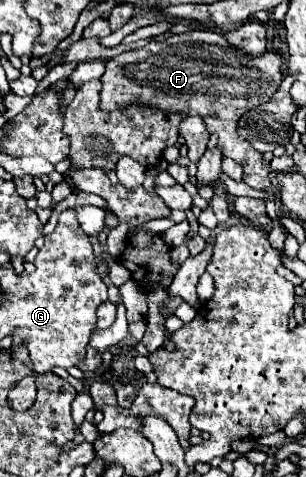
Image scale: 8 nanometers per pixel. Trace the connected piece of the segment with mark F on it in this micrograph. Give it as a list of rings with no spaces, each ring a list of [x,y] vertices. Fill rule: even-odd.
[[[194,30],[188,34],[170,34],[162,42],[150,42],[146,48],[124,52],[106,62],[106,72],[100,79],[104,86],[101,90],[102,108],[104,110],[122,110],[124,106],[128,106],[128,102],[136,100],[136,102],[160,106],[162,110],[170,110],[170,112],[184,110],[186,114],[198,114],[204,118],[208,132],[218,134],[218,144],[222,146],[224,156],[236,160],[244,168],[242,180],[256,190],[268,190],[272,186],[270,178],[268,178],[268,174],[272,172],[270,162],[264,162],[262,154],[258,150],[254,150],[254,146],[250,142],[240,138],[236,130],[238,130],[238,120],[248,110],[252,110],[272,98],[272,94],[278,90],[280,82],[286,76],[284,72],[286,72],[284,58],[274,50],[266,50],[264,54],[252,58],[252,56],[244,54],[242,50],[236,50],[236,46],[230,48],[230,42],[218,32]]]

